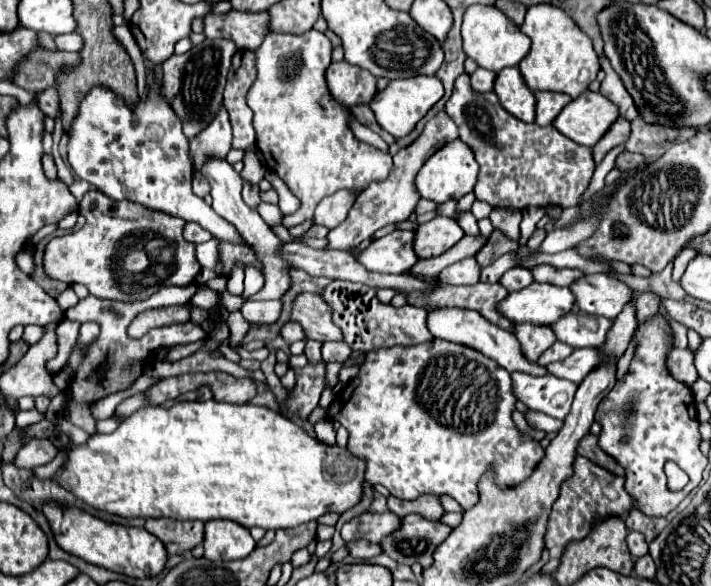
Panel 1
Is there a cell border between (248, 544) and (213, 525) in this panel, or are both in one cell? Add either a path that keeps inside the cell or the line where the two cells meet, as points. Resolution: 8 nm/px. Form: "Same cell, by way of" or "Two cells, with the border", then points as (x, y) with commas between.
Same cell, by way of (243, 535)

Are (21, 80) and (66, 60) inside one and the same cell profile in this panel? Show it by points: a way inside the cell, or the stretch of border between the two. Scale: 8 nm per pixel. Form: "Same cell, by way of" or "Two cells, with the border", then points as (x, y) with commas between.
Same cell, by way of (39, 59)

